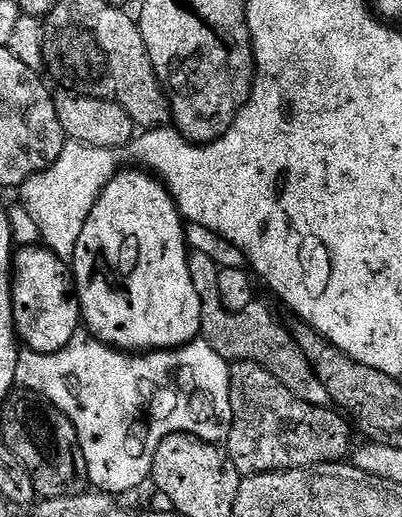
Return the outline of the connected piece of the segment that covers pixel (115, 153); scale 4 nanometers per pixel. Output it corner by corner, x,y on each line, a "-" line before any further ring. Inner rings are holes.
67,140
64,151
60,151
60,159
56,159
56,163
52,163
52,167
32,175
32,179
28,179
20,186
22,205
26,208
31,223
38,228
38,233
42,236
41,244
45,248
51,249
60,260
67,263
73,262
76,255
76,243
80,239
80,231
84,231
84,223
88,219
88,215
92,215
92,207
96,207
104,187
108,187
111,179
120,172
121,165
118,164
122,161
122,155
117,149
88,147
79,141

